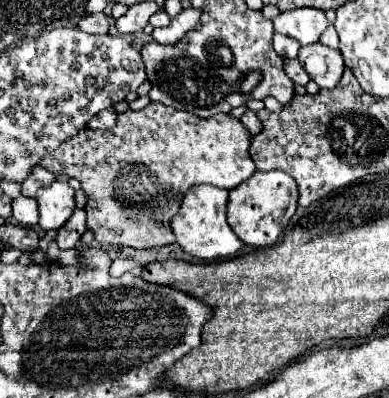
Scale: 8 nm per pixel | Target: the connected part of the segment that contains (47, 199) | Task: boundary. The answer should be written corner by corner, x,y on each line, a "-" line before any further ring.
55,180
53,184
41,188
37,192
37,200
39,200
39,214
41,214
39,226
43,230
59,230
71,218
71,214
75,210
75,190
67,182
57,182

